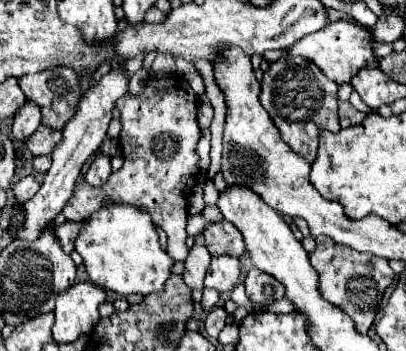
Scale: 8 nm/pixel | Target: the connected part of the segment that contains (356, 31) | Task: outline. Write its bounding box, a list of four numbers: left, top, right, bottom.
[262,21,378,85]

